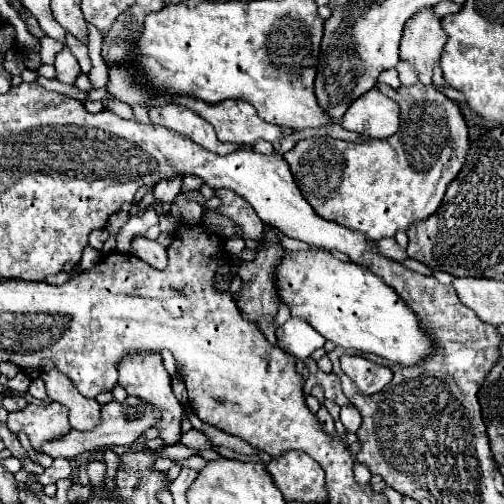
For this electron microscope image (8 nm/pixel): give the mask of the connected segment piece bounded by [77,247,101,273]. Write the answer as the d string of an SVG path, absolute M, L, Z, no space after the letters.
M87 247L87 249L83 251L83 257L81 257L81 261L79 261L77 273L83 273L83 271L87 271L89 267L93 267L93 265L97 263L97 259L99 259L99 257L101 257L101 253L99 253L99 251L95 251L95 249Z

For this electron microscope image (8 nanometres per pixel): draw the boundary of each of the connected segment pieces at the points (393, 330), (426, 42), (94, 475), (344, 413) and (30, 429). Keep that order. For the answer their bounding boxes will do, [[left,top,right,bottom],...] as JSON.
[[277,251,433,365],[401,7,447,85],[87,461,105,485],[341,405,361,433],[7,401,71,451]]

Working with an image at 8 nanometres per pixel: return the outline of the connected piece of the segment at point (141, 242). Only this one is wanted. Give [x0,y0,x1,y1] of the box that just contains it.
[131,237,167,269]

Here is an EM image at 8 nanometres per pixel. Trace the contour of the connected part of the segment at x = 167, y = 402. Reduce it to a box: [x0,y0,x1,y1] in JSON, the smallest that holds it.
[117,351,183,445]

